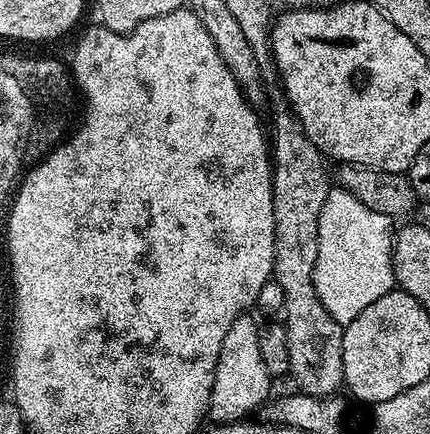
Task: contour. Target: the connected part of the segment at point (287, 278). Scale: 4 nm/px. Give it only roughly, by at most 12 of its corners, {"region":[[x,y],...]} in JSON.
{"region":[[273,98],[272,281],[296,389],[344,387],[343,328],[313,283],[327,159]]}

